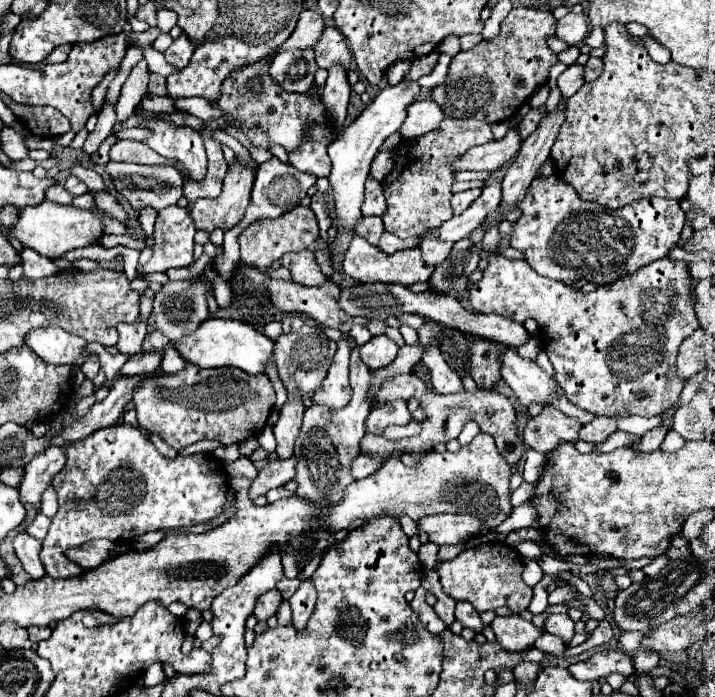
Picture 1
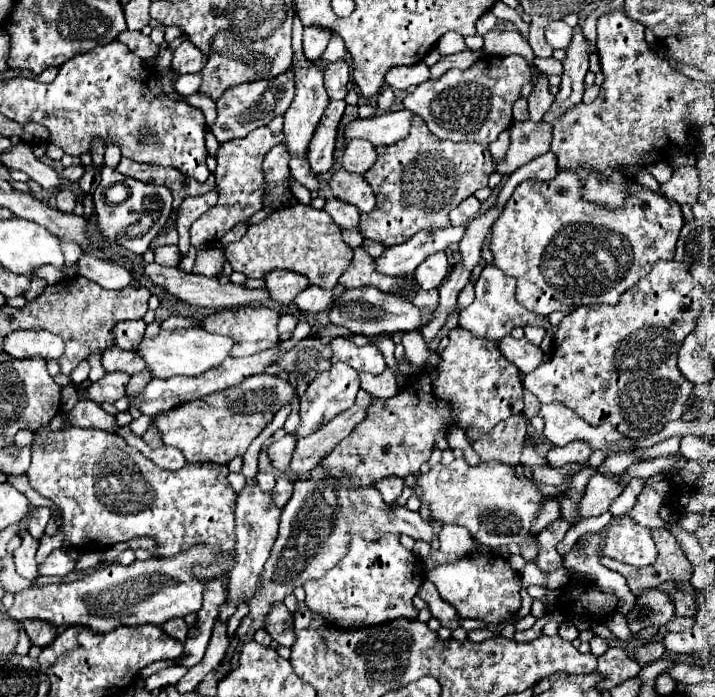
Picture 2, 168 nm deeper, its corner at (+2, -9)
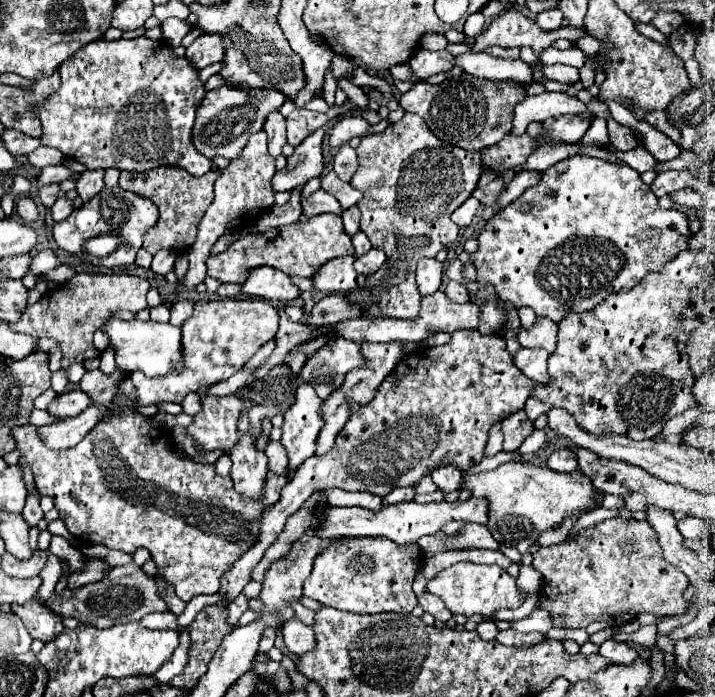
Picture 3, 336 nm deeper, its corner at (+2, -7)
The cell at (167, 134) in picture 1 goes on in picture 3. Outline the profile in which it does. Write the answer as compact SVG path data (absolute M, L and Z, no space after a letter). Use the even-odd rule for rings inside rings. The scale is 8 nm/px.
M138 37L132 41L94 41L84 45L80 53L60 65L60 89L46 99L46 103L32 109L42 121L46 133L46 145L60 149L64 157L72 157L84 163L88 169L128 169L148 171L162 165L176 165L186 169L194 177L202 177L210 171L212 161L202 155L192 141L192 127L196 111L204 99L204 83L198 81L198 71L186 61L186 57L174 57L166 41L152 41Z

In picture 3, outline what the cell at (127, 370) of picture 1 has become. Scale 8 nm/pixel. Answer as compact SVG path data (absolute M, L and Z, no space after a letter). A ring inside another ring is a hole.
M72 389L72 391L68 391L68 393L58 395L58 397L50 403L48 411L50 411L52 415L60 417L60 419L66 419L66 417L76 417L76 415L80 415L80 413L82 413L86 407L90 407L90 405L92 405L92 399L90 399L88 393L84 393L82 389Z

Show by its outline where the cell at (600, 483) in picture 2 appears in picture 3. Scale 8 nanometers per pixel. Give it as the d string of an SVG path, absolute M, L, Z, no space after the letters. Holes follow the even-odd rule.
M606 519L582 529L574 537L566 537L558 545L538 549L532 557L534 569L544 577L542 597L536 607L550 613L554 627L588 627L592 621L620 627L642 611L666 617L682 615L692 607L692 603L684 599L684 591L690 585L688 577L664 561L658 535L645 520ZM622 541L636 541L640 549L636 553L624 553L620 547Z

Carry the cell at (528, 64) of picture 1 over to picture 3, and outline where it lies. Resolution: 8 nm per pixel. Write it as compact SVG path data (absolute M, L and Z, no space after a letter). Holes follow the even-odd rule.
M456 73L440 85L430 85L418 81L400 97L400 107L408 113L418 113L426 125L440 137L456 147L466 151L482 151L484 147L496 145L512 129L512 115L516 103L524 101L526 87L508 79L508 81L490 81L478 79L468 73Z

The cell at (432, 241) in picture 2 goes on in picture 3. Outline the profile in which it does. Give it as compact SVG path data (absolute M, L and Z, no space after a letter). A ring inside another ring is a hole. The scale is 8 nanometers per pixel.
M370 249L366 255L356 259L356 271L364 275L372 275L384 265L384 261L386 261L386 253L382 249Z

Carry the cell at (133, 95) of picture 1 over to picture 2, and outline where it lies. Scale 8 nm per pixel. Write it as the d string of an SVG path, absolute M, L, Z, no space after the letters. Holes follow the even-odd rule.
M108 145L106 147L106 155L104 155L104 163L108 165L108 167L112 167L112 169L116 169L116 163L120 161L120 147L118 145Z

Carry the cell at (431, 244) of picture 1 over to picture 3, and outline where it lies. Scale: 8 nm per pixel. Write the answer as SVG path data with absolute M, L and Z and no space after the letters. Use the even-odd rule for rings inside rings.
M424 257L418 261L416 283L422 295L430 295L440 289L444 277L444 265L436 257Z

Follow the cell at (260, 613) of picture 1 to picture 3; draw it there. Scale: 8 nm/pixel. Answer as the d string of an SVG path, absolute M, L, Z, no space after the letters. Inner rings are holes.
M288 619L282 623L280 627L282 631L282 637L284 637L284 643L288 647L290 653L294 655L300 655L300 653L306 653L308 649L312 649L314 645L314 637L312 637L312 629L304 623L300 623L298 619Z

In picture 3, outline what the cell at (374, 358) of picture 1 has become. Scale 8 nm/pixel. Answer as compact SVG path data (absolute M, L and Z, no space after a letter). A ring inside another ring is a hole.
M336 337L328 341L328 345L320 349L316 357L308 357L300 375L304 381L314 385L320 397L326 399L332 391L336 391L344 383L344 375L350 369L364 365L366 365L366 357L362 355L360 345Z

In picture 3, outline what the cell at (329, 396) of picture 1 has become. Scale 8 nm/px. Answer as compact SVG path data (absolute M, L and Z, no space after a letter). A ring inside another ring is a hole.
M302 383L296 391L296 403L284 413L284 425L282 425L282 445L288 451L288 459L290 459L290 469L302 465L310 455L314 455L316 451L316 439L324 427L324 419L322 419L322 405L324 399L320 399L314 391L314 387L310 383Z

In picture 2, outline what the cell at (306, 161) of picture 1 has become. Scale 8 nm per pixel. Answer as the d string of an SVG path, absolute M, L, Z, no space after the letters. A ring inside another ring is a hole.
M308 63L304 67L300 65L292 65L294 73L296 73L296 97L290 105L290 109L284 113L284 133L286 133L286 139L284 139L284 145L290 149L290 155L296 155L296 157L306 157L306 151L308 151L308 143L314 135L314 129L316 129L316 123L320 121L324 109L328 107L328 95L326 95L326 89L324 89L324 67L322 63Z

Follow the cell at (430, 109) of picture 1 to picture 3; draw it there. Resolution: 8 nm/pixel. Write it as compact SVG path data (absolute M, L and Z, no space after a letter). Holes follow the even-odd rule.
M346 115L342 117L330 131L330 145L332 147L342 147L354 137L366 135L374 125L368 123L362 115Z

